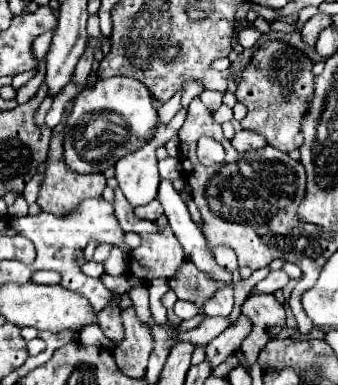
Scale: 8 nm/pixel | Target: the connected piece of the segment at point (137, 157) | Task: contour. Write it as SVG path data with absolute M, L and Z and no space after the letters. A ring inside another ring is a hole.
M181 108L181 110L175 114L175 118L173 118L167 126L163 126L163 124L159 122L159 124L157 124L157 134L155 134L153 140L149 140L141 150L123 156L123 160L119 160L119 162L115 164L115 178L117 178L117 182L119 182L119 188L123 190L127 202L129 202L133 208L135 208L135 206L145 206L145 204L149 204L149 202L157 196L157 188L159 188L161 178L159 178L159 172L157 172L157 156L155 156L155 150L157 150L157 146L165 146L165 142L167 142L169 138L173 138L173 134L179 132L179 128L181 128L183 122L185 122L185 116L187 116L187 108Z

